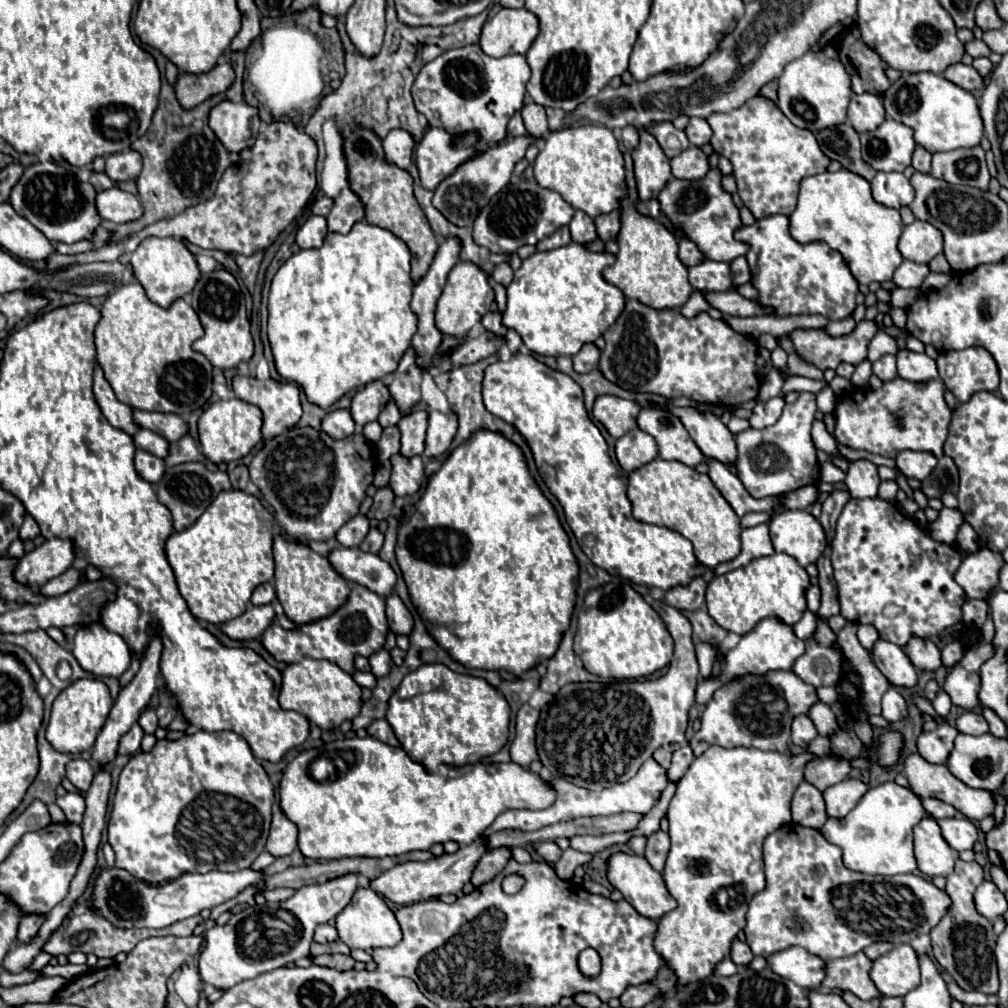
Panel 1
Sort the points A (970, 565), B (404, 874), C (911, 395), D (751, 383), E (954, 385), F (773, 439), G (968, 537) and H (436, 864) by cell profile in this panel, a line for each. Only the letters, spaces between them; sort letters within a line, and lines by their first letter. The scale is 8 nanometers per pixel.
A
B H
C
D
E
F
G

